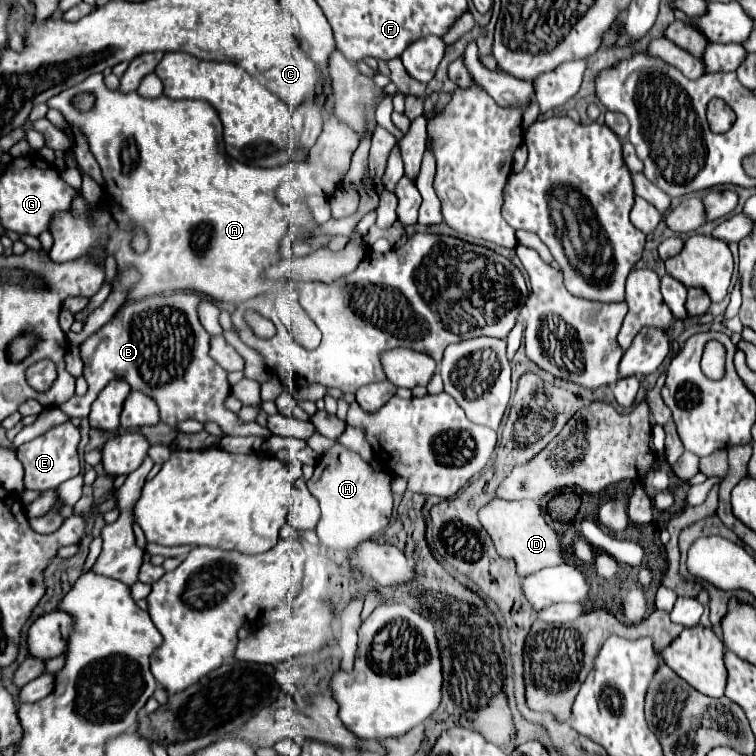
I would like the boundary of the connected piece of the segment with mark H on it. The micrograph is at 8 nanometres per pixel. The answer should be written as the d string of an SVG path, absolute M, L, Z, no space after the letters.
M338 442L318 460L314 476L308 480L308 490L322 508L316 534L324 546L334 550L356 550L358 544L382 530L392 514L390 476L386 472L374 472L368 462Z

